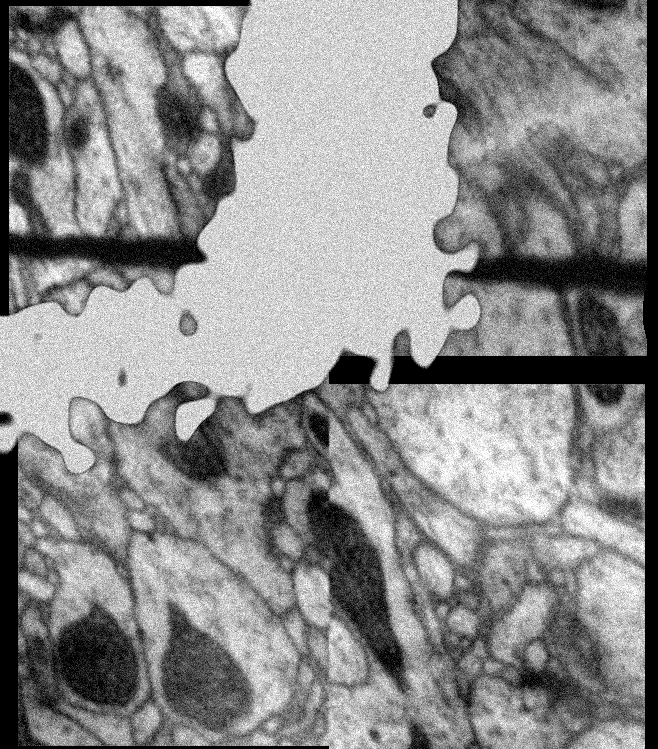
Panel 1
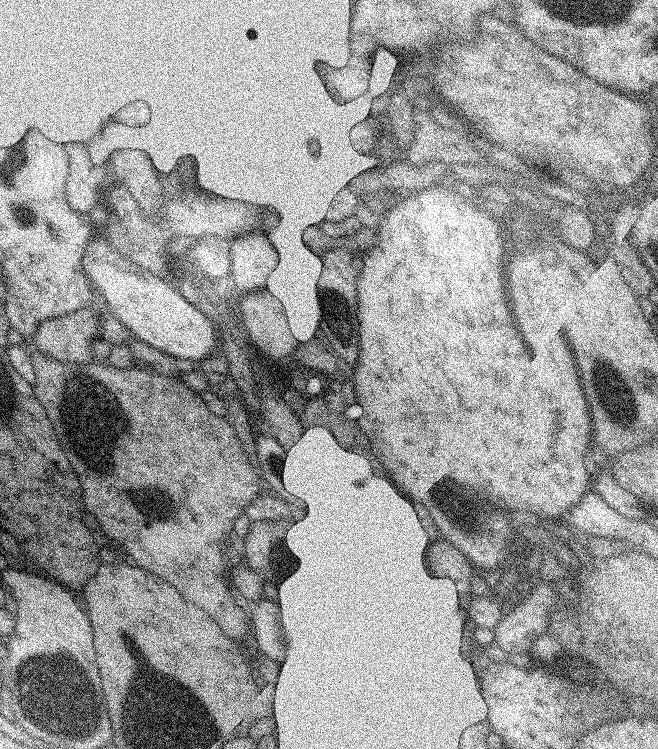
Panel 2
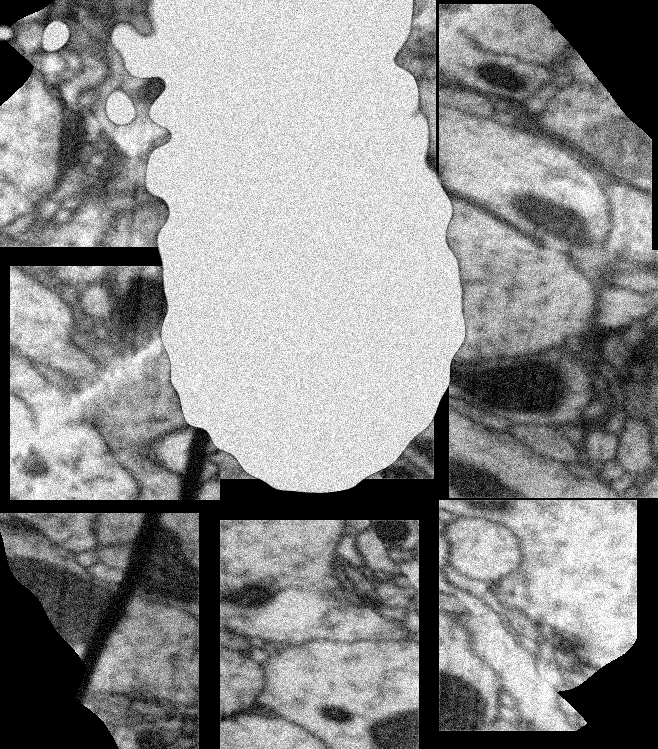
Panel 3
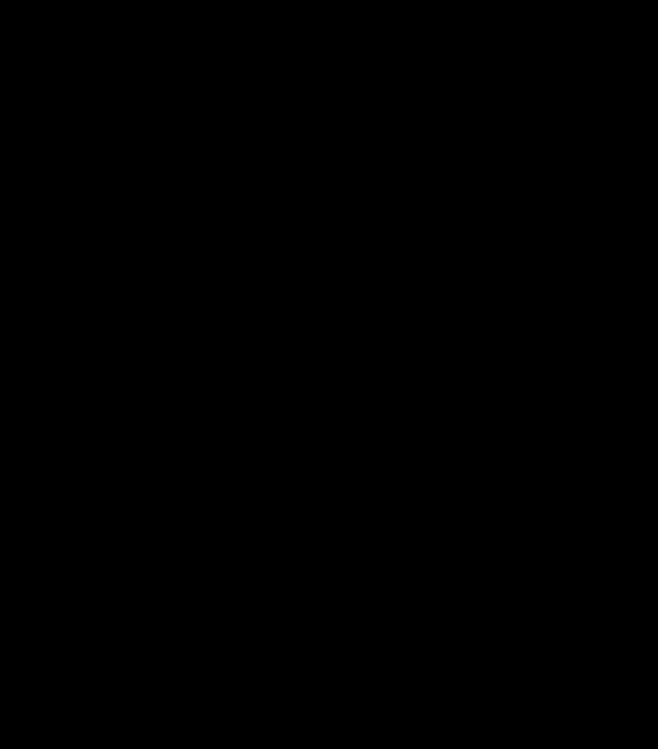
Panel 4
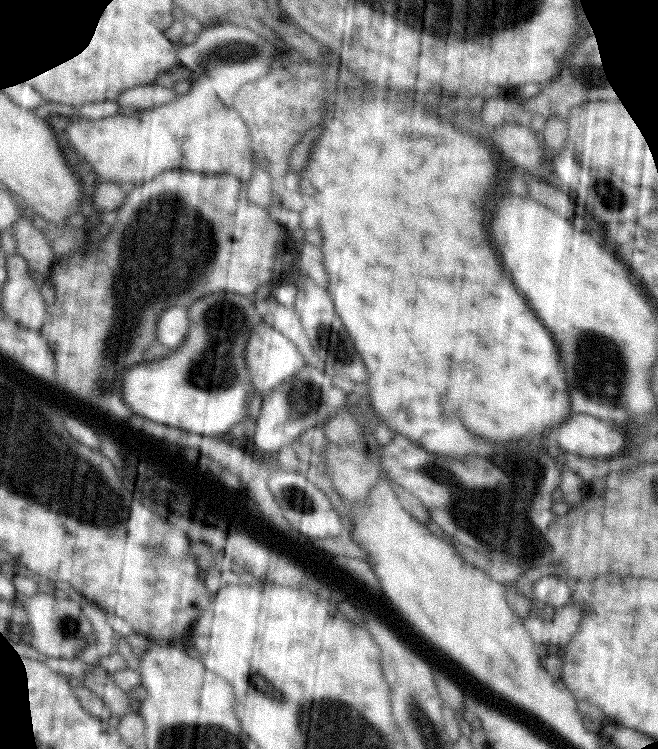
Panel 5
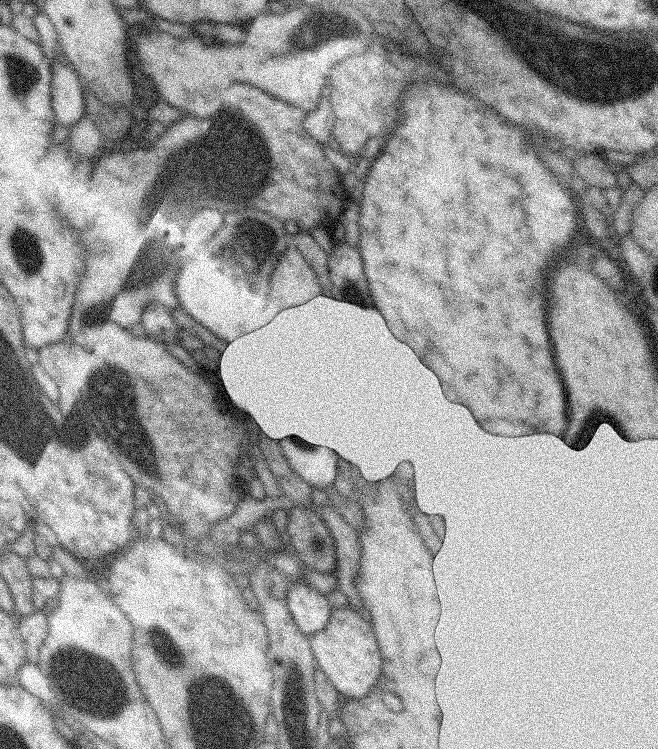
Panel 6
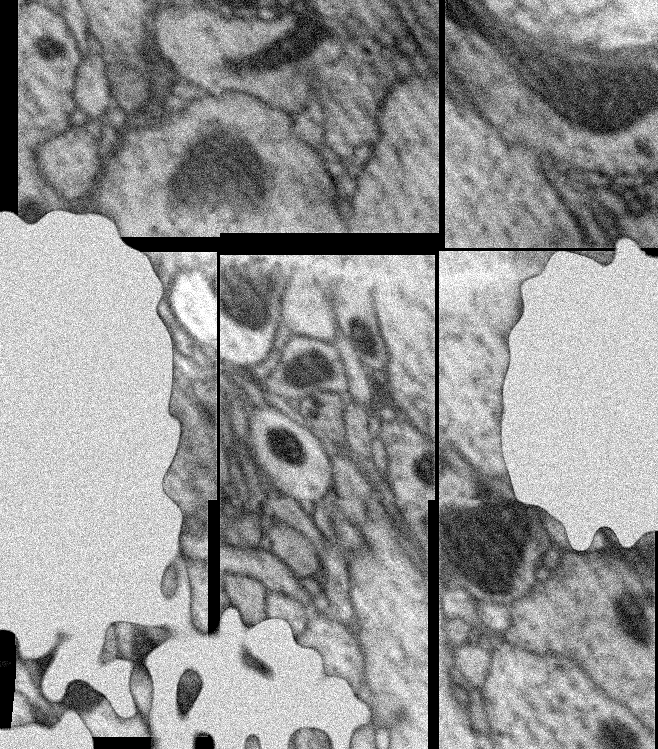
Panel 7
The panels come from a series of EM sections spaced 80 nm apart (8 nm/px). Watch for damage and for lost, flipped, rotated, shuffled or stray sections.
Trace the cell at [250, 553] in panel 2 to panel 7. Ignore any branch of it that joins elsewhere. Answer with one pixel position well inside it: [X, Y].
[297, 552]

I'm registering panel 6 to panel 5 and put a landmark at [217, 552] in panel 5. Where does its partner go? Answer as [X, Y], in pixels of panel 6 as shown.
[150, 504]

